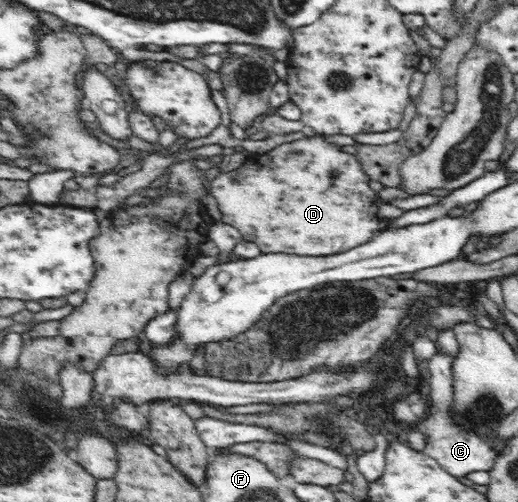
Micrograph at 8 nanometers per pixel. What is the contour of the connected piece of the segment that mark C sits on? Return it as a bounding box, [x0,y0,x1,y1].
[416,352,498,477]

